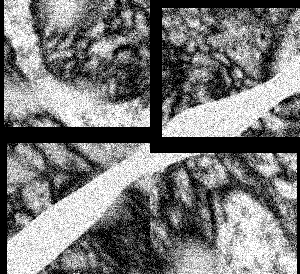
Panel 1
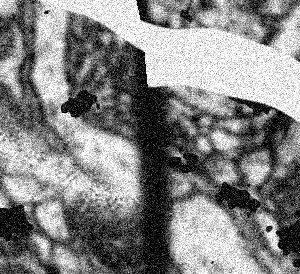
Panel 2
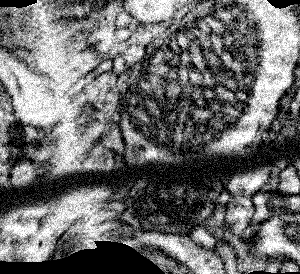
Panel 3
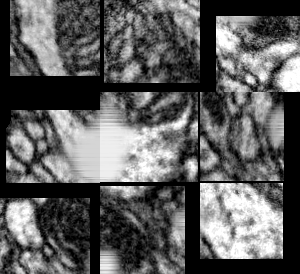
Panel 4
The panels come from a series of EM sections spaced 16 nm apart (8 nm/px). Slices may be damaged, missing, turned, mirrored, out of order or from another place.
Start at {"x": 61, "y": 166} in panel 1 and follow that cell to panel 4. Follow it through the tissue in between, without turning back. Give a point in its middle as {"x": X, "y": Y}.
{"x": 56, "y": 162}

